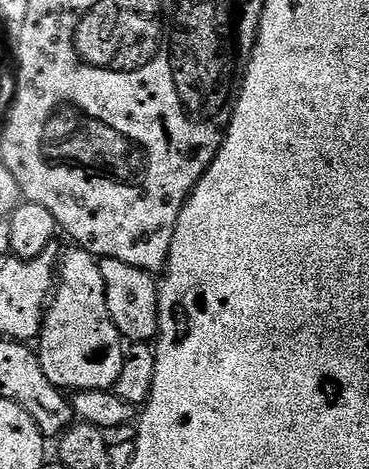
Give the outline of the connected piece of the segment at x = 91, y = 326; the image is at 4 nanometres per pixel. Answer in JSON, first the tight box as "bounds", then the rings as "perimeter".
{"bounds":[39,247,127,393],"perimeter":[[[73,247],[70,253],[64,254],[59,266],[59,280],[45,310],[45,321],[41,324],[40,345],[39,356],[43,375],[47,375],[47,379],[51,379],[55,388],[62,391],[82,393],[83,391],[112,390],[113,385],[119,379],[119,371],[123,371],[123,359],[127,345],[119,327],[115,327],[111,319],[111,311],[107,311],[103,271],[98,258],[86,249]]]}

